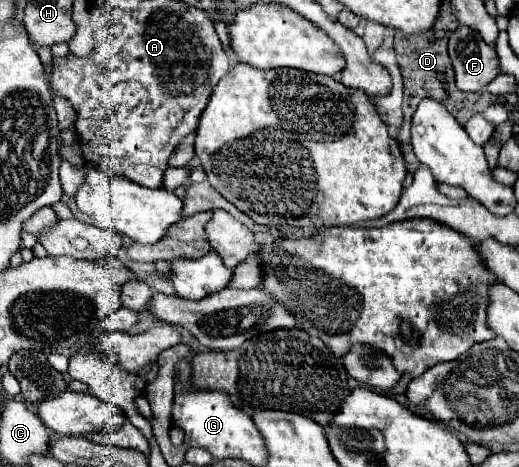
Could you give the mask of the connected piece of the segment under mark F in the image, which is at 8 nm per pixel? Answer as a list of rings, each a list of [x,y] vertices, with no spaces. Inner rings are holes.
[[[460,26],[448,40],[448,54],[456,86],[464,92],[480,92],[498,76],[498,56],[478,34]]]

